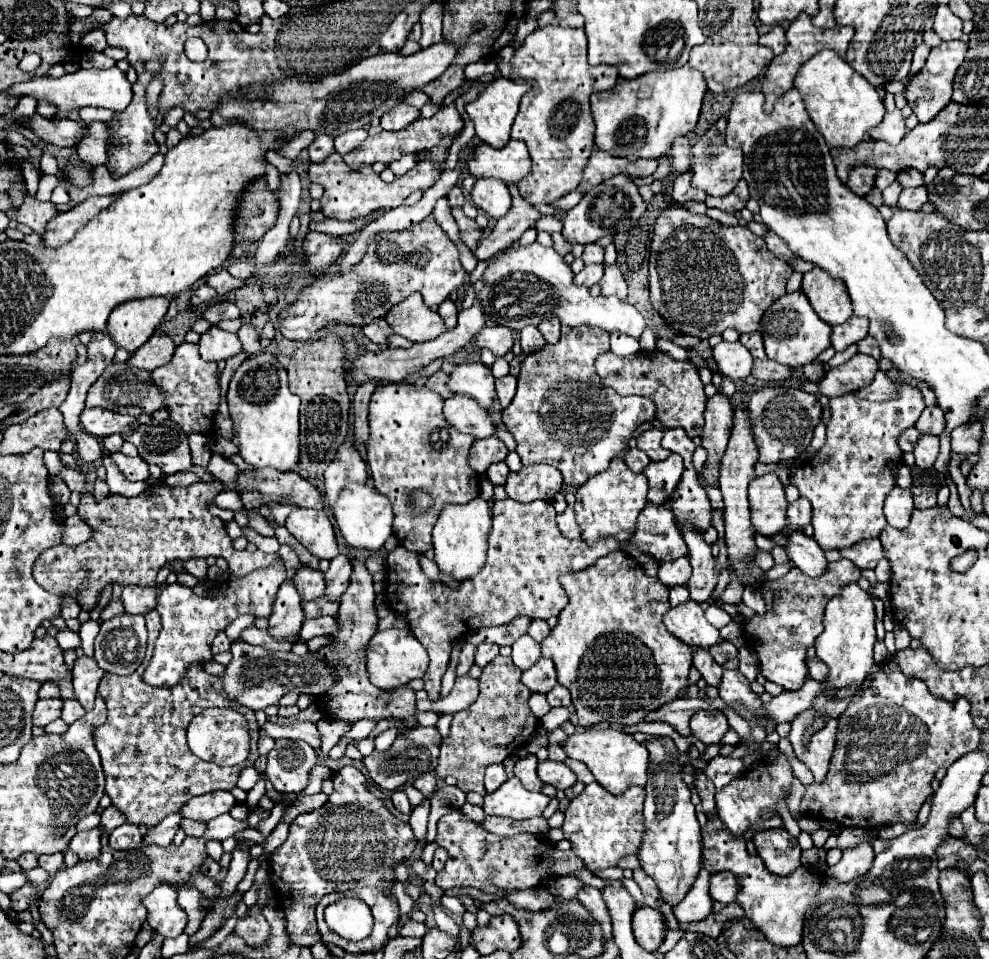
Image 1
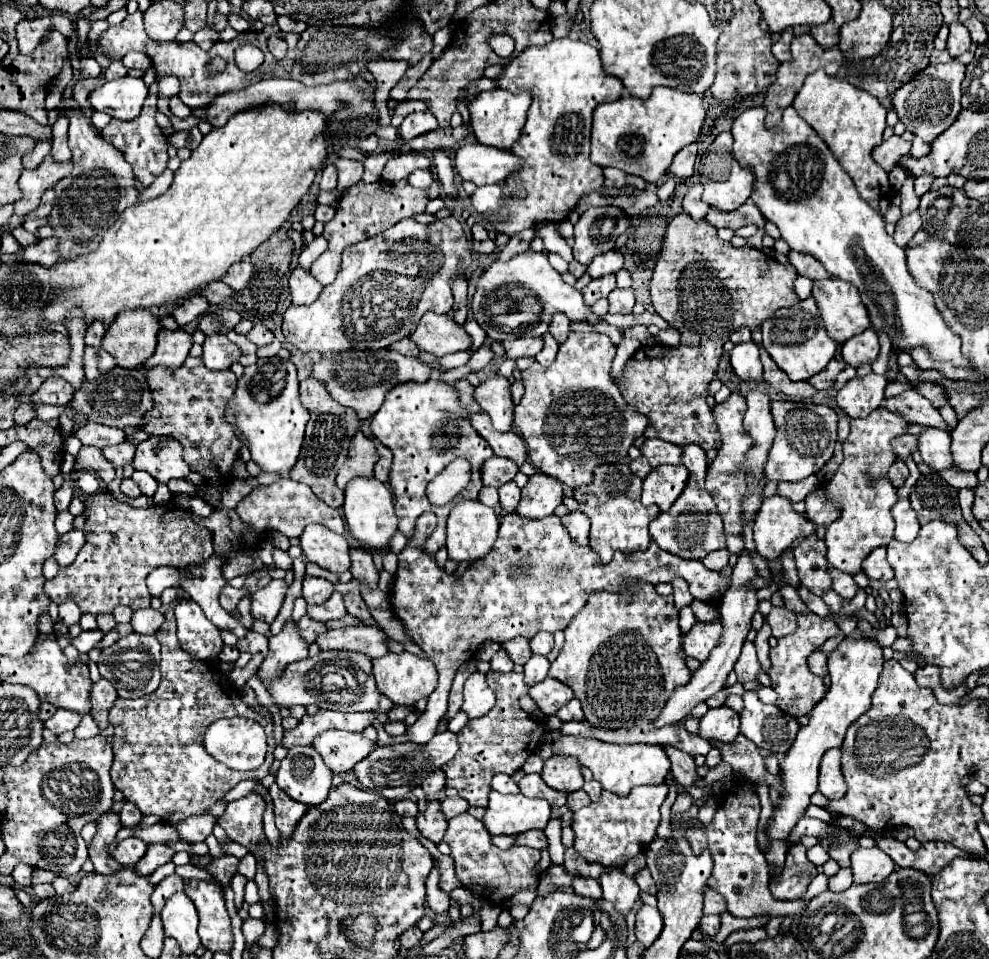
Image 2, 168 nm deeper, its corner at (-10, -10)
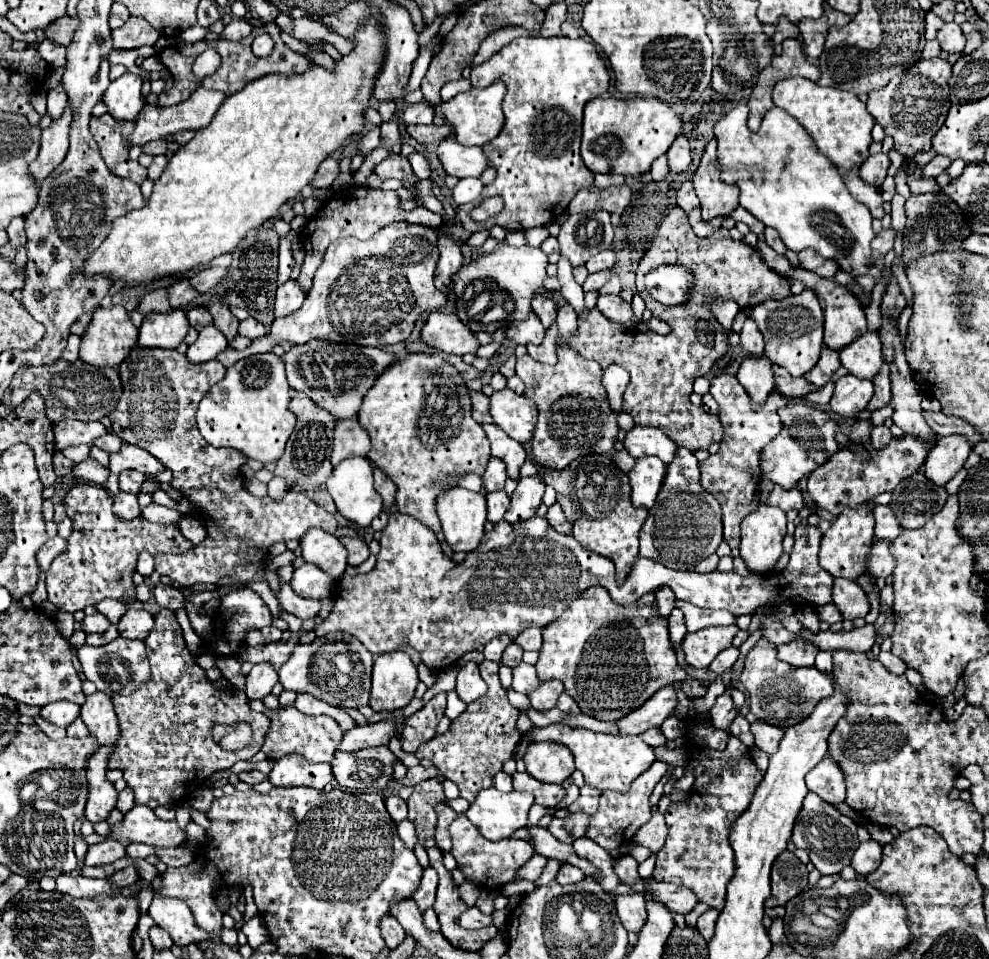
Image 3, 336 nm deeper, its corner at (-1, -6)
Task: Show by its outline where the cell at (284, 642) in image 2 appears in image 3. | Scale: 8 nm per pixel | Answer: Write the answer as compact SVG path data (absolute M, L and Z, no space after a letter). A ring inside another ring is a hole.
M259 663L251 669L245 679L245 695L249 701L263 699L271 693L273 685L277 683L277 671L269 663Z

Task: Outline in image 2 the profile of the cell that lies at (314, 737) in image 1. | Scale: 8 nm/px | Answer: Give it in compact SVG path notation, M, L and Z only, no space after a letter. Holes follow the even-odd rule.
M324 731L314 739L312 745L334 773L350 771L374 747L374 743L368 741L362 733L350 731Z

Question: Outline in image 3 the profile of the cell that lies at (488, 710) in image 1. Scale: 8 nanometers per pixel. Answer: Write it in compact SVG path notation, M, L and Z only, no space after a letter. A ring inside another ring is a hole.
M483 661L479 669L483 681L489 687L485 697L477 699L477 703L469 703L463 715L459 715L451 723L445 735L435 735L431 741L423 743L415 753L419 759L431 759L435 767L443 773L443 777L453 781L459 787L461 797L467 799L469 803L475 801L477 791L493 787L493 775L501 771L503 761L511 759L515 745L521 739L521 733L515 727L519 713L509 703L507 691L499 683L499 675L497 675L499 663Z

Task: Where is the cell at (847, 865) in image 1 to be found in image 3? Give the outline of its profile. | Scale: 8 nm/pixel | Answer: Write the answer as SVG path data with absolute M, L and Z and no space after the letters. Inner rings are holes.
M869 839L869 841L861 843L859 849L855 851L853 861L851 861L851 867L853 867L861 877L865 877L865 875L869 875L871 871L875 871L875 869L879 867L879 863L881 863L881 853L883 853L883 847L881 847L877 841Z

